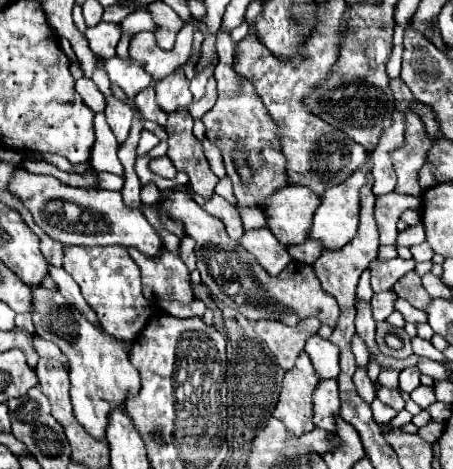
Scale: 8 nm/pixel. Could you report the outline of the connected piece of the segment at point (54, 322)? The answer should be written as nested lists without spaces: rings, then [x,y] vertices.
[[[35,286],[33,296],[33,322],[37,334],[57,344],[71,364],[69,376],[75,418],[87,432],[91,432],[93,438],[105,442],[105,430],[111,410],[115,410],[115,406],[123,406],[127,398],[135,396],[139,390],[139,372],[129,362],[129,350],[123,344],[123,340],[117,340],[109,336],[105,330],[89,324],[77,308],[67,304],[67,300],[59,292]]]

